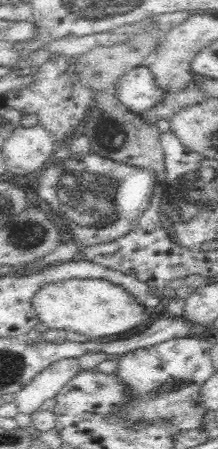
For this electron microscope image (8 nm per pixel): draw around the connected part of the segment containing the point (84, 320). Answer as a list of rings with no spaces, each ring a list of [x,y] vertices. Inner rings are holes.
[[[65,279],[61,282],[50,282],[44,284],[31,299],[34,311],[38,315],[40,324],[50,329],[71,331],[92,338],[104,338],[110,335],[118,335],[136,329],[148,322],[150,311],[141,304],[141,300],[130,295],[121,285],[113,284],[105,279]]]

